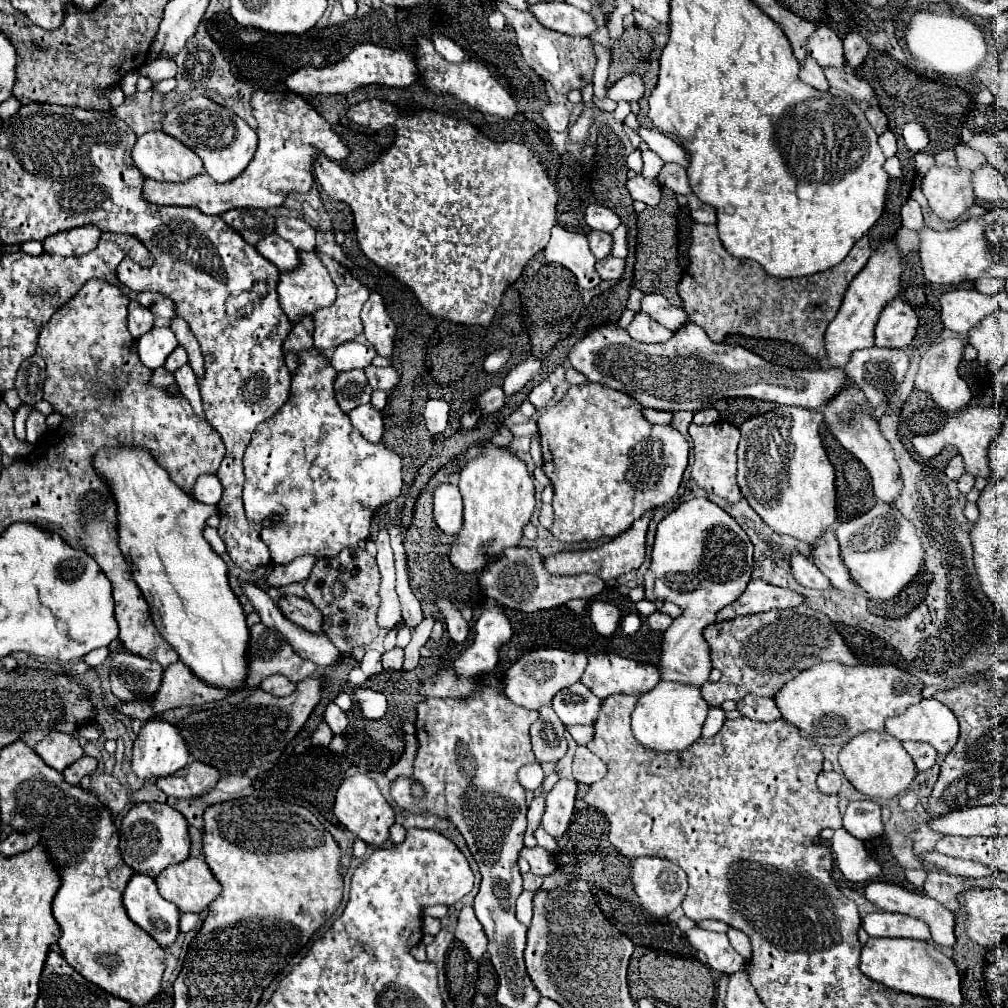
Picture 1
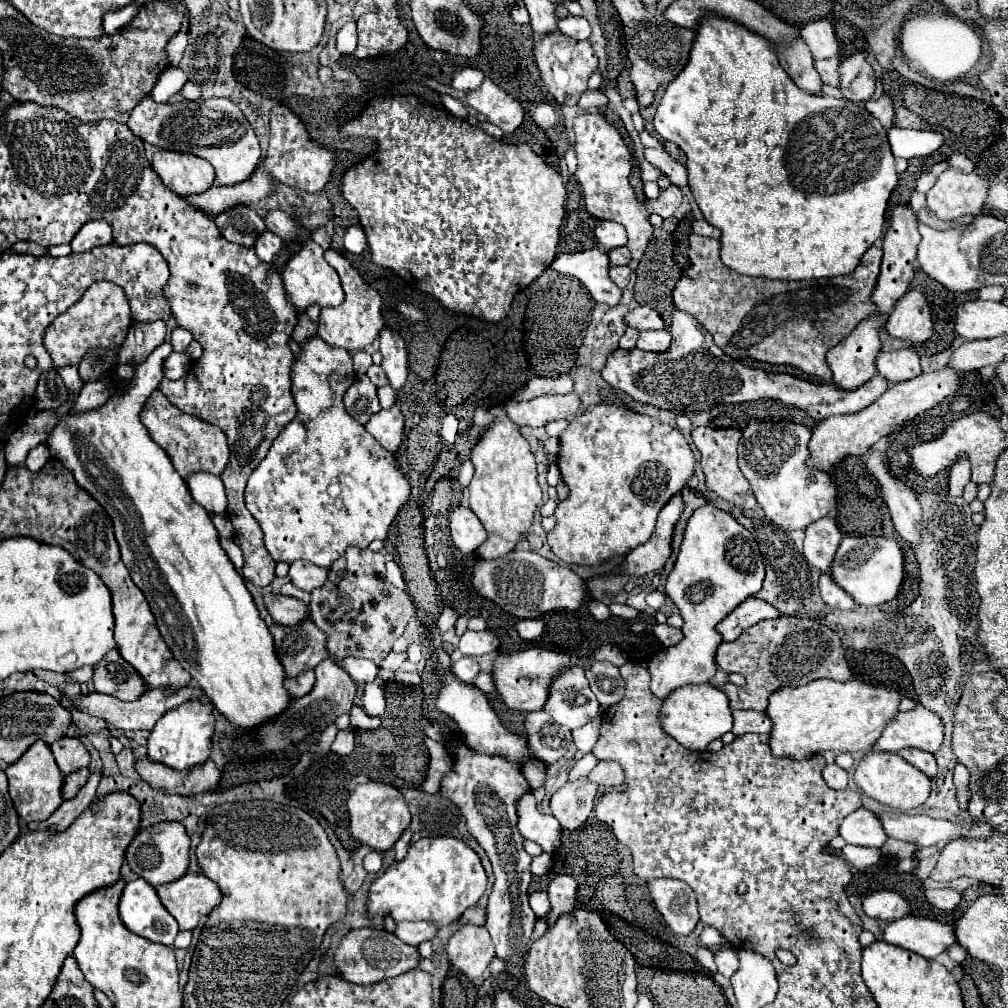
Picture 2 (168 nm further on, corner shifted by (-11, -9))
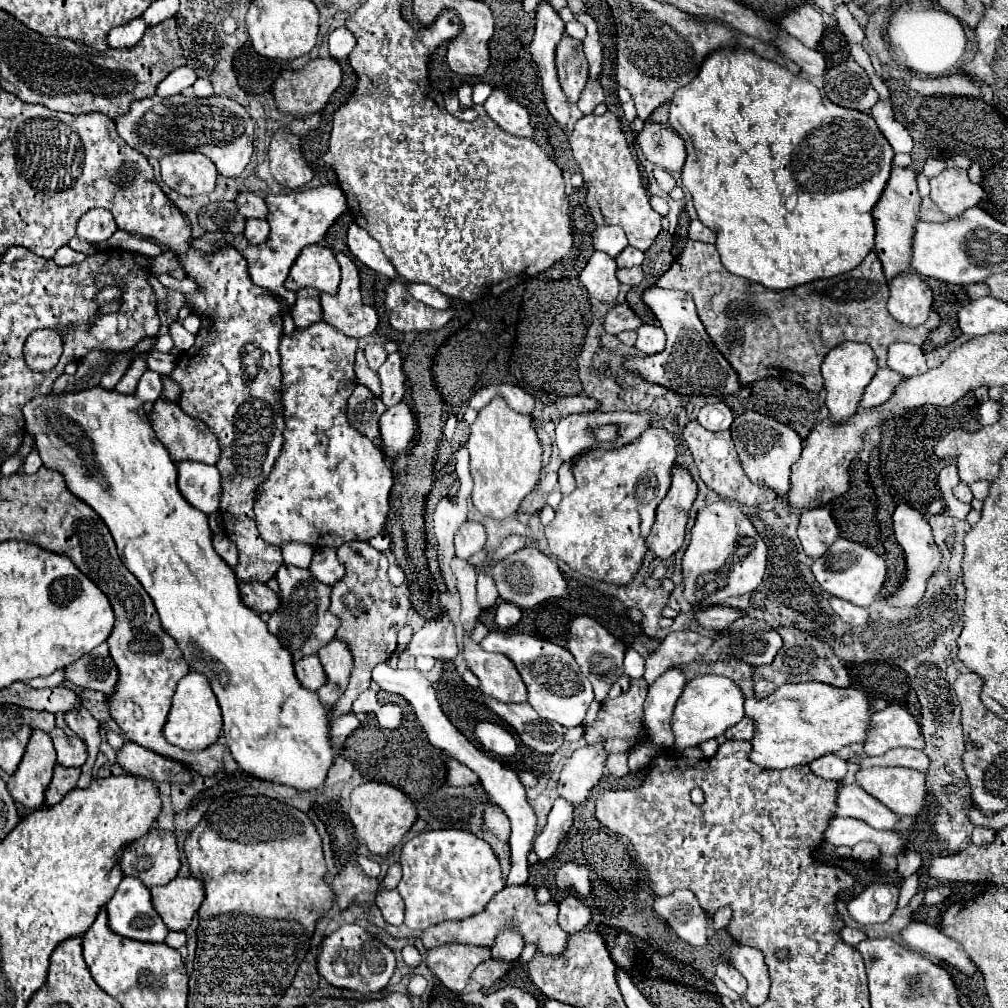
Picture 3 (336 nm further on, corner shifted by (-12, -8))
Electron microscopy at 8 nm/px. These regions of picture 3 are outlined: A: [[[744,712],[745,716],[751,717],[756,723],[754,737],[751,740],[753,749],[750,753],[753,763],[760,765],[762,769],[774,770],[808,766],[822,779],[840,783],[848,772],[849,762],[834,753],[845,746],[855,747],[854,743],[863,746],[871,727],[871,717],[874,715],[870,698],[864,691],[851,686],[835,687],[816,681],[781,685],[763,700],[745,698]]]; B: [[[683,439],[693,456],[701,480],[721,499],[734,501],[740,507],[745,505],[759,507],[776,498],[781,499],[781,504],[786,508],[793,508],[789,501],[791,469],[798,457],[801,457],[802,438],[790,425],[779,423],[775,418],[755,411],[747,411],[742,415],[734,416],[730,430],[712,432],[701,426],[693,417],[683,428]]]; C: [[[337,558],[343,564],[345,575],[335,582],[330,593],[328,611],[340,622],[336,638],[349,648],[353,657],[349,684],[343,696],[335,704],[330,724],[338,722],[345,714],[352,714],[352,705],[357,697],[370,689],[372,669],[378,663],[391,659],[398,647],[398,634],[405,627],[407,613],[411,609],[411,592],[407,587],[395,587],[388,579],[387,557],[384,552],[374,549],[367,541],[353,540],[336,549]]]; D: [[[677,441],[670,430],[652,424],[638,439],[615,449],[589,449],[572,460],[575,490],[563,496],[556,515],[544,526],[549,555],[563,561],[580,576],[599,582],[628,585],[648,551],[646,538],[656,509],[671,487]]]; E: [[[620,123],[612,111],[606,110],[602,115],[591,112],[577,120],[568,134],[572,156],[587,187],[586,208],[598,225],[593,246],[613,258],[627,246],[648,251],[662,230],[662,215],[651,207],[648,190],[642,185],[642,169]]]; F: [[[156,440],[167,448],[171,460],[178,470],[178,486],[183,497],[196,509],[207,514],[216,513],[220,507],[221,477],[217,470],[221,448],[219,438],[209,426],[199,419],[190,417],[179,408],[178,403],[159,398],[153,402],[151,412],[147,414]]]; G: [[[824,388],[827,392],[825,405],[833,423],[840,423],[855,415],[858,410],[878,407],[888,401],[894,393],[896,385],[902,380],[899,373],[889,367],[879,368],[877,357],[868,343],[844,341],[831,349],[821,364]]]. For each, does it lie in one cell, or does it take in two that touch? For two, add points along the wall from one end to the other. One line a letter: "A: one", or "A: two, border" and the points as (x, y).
A: two, border (833, 754), (819, 756), (807, 765)
B: two, border (730, 430), (732, 442), (744, 474), (753, 483), (769, 488), (776, 497)
C: one
D: one
E: two, border (598, 226), (601, 224), (617, 224), (624, 231), (628, 245)
F: two, border (176, 464), (181, 460), (196, 460), (215, 466)
G: two, border (880, 368), (874, 373), (862, 392), (857, 406), (858, 409)

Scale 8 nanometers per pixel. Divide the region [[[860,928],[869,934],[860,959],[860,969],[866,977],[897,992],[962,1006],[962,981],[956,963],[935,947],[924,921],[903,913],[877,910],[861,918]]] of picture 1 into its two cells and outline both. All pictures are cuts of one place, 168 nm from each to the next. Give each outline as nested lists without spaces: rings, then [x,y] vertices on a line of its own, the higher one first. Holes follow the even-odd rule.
[[[883,910],[868,913],[861,918],[860,928],[869,934],[869,938],[932,940],[929,926],[924,921],[903,913]]]
[[[869,938],[862,946],[861,972],[885,988],[962,1006],[962,981],[953,958],[943,955],[934,942],[906,938]]]

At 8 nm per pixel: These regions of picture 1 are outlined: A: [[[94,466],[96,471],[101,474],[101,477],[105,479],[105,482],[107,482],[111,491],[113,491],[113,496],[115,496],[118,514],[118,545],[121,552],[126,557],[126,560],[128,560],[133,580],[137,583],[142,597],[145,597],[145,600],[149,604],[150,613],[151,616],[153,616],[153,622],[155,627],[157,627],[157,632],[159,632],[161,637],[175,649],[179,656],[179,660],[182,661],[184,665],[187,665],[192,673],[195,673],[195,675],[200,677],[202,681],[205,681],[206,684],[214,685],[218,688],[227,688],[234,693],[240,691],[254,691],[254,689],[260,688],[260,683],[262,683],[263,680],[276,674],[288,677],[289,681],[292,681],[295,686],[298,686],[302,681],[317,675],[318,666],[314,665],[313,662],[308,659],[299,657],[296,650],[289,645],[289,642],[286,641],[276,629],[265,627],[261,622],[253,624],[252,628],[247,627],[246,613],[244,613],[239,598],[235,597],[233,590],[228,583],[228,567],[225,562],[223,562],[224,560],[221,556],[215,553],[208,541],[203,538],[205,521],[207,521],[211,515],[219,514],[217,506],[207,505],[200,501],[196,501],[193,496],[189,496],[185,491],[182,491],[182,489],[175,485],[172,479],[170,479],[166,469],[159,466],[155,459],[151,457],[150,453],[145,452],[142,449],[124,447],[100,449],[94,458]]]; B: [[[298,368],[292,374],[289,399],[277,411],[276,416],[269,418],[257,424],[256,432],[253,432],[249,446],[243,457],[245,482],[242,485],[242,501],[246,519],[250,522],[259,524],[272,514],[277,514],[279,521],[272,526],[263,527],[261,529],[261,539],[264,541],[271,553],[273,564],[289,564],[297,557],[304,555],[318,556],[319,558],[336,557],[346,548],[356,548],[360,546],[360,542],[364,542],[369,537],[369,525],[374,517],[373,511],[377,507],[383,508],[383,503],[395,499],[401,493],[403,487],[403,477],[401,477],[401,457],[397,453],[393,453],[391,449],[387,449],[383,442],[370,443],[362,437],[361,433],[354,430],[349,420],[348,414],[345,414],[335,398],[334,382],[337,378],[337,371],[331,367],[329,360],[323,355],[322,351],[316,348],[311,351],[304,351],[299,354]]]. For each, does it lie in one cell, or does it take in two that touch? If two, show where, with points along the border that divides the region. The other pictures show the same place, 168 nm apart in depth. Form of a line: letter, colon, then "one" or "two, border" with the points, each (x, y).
A: two, border (250, 628), (245, 650), (246, 670), (241, 690)
B: one

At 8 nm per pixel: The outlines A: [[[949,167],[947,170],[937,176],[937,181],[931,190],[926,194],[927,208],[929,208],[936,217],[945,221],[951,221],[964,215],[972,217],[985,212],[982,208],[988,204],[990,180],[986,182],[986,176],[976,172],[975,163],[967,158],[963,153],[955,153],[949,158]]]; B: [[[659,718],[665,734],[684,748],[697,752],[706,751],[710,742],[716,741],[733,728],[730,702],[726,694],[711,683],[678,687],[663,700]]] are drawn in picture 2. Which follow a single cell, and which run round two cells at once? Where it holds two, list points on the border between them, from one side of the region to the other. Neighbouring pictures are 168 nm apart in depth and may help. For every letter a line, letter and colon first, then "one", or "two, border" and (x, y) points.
A: two, border (949, 167), (959, 168), (965, 173), (972, 170), (975, 171)
B: one

